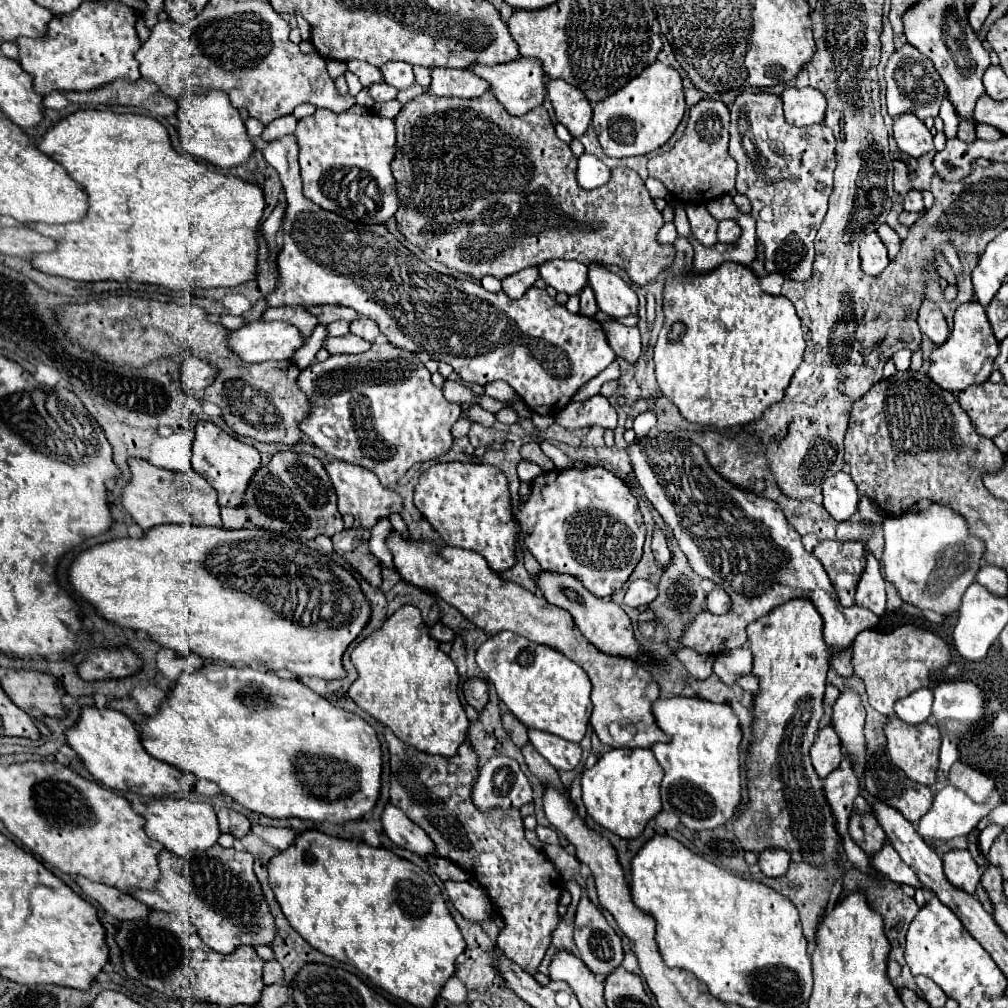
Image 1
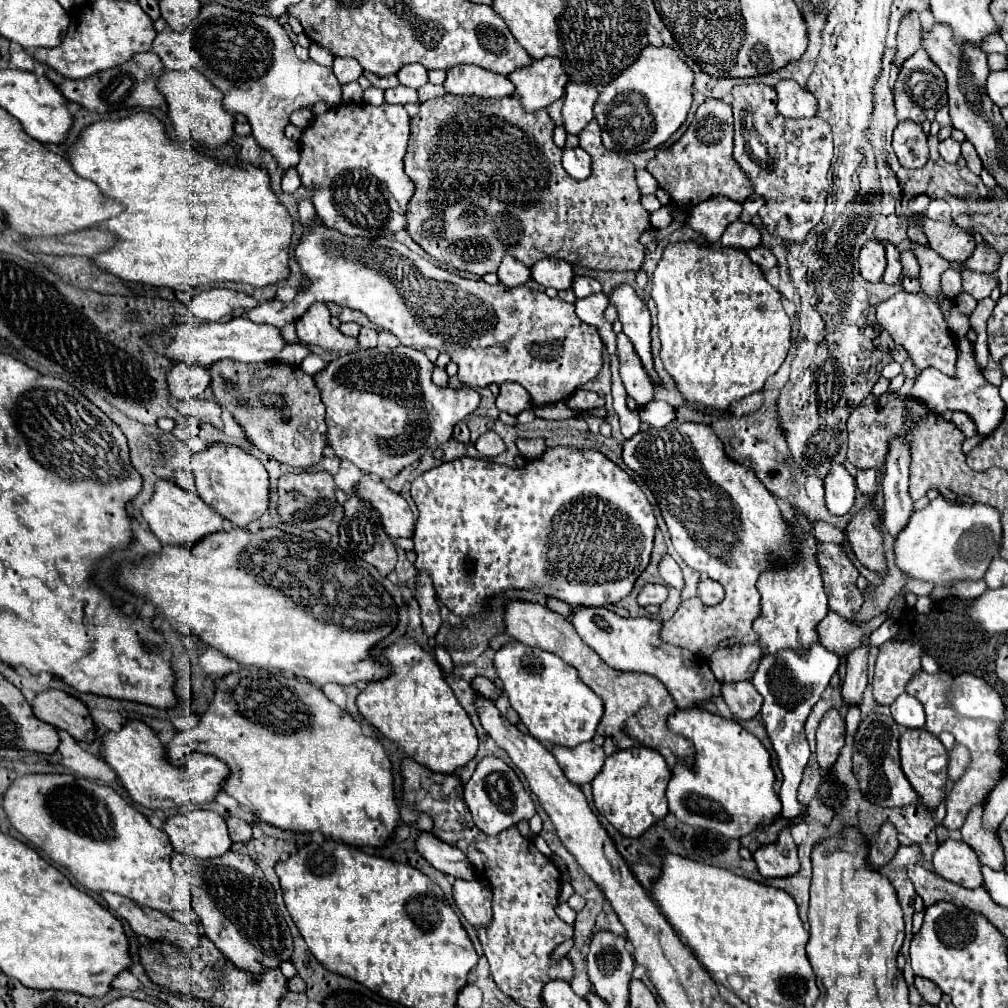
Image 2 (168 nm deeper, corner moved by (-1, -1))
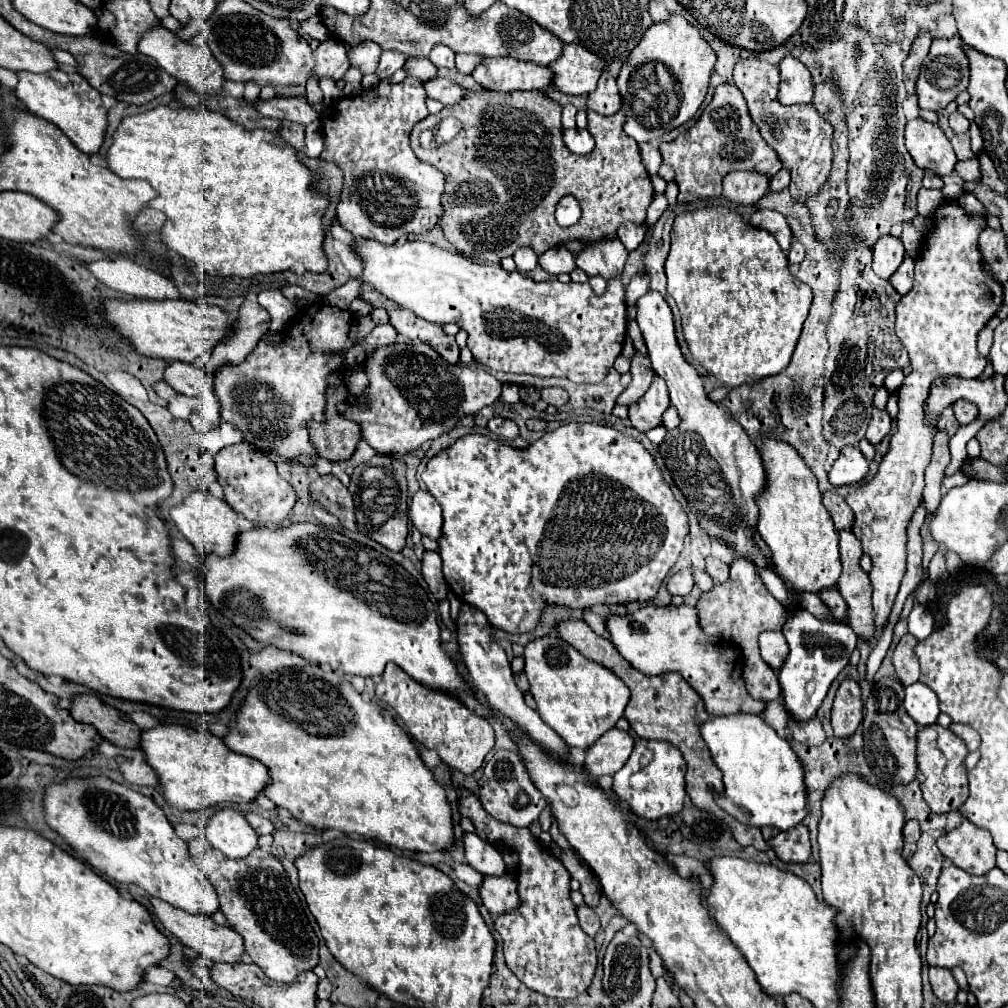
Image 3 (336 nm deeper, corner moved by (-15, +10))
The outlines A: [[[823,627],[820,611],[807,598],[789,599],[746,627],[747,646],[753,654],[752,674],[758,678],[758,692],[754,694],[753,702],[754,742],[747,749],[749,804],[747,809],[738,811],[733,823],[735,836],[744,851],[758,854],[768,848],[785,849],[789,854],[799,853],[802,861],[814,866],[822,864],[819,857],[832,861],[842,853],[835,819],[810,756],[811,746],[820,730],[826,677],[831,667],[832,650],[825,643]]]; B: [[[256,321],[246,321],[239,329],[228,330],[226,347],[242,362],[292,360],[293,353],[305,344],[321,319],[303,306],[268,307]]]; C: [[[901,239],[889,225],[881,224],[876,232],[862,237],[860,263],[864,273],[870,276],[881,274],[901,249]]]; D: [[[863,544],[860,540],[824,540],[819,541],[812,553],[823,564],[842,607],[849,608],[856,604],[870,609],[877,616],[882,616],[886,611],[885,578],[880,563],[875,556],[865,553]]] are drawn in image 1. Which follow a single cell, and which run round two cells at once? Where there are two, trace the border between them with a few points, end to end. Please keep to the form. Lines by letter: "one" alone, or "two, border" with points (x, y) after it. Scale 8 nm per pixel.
A: one
B: two, border (261, 319), (289, 322), (306, 339)
C: two, border (876, 232), (884, 246), (890, 260)
D: two, border (866, 554), (864, 569), (855, 587), (854, 601), (856, 603)

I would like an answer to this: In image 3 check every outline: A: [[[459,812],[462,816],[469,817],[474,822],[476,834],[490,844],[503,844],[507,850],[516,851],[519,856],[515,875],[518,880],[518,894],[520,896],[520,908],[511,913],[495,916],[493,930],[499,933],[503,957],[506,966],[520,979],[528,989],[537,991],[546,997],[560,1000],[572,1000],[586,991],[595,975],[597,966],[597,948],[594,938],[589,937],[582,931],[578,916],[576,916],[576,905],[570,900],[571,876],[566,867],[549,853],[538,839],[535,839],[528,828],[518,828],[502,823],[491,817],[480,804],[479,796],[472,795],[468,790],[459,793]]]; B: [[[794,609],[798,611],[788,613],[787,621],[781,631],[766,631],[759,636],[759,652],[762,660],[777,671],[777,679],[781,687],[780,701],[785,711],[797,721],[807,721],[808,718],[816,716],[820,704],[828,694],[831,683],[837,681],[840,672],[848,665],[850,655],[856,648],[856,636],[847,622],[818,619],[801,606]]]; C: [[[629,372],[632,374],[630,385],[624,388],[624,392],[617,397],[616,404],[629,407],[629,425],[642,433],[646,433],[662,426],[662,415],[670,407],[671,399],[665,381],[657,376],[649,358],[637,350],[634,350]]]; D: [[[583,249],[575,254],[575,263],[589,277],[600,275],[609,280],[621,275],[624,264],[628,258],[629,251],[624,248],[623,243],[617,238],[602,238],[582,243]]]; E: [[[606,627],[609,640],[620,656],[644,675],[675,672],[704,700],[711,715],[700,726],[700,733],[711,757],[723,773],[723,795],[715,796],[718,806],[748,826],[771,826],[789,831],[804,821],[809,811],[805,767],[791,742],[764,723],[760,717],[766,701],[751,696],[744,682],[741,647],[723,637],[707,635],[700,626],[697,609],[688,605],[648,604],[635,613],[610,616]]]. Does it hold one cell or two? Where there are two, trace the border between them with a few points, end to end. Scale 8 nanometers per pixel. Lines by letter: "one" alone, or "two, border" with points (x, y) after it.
A: one
B: two, border (781, 631), (788, 645), (788, 653), (786, 660), (777, 672)
C: two, border (657, 376), (651, 382), (647, 391), (635, 403), (628, 406)
D: one
E: two, border (759, 716), (749, 713), (731, 713), (711, 717)

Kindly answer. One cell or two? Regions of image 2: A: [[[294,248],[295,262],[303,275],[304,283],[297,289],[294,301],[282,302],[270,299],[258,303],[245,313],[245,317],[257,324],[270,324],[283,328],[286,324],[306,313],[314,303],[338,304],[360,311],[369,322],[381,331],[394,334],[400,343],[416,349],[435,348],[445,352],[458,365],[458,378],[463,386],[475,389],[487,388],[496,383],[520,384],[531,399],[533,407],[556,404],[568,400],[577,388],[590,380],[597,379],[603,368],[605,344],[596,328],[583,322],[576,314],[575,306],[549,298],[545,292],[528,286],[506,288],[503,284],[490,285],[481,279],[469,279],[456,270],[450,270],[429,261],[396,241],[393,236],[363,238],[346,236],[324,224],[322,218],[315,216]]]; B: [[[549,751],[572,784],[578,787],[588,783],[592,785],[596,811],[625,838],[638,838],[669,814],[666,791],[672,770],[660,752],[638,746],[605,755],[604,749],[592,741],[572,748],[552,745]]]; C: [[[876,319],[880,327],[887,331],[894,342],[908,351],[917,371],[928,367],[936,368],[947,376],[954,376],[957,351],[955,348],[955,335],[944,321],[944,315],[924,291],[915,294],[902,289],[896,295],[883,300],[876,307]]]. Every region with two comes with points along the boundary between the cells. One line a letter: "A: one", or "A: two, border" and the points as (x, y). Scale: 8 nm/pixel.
A: one
B: two, border (607, 755), (601, 768), (592, 777), (590, 782)
C: one

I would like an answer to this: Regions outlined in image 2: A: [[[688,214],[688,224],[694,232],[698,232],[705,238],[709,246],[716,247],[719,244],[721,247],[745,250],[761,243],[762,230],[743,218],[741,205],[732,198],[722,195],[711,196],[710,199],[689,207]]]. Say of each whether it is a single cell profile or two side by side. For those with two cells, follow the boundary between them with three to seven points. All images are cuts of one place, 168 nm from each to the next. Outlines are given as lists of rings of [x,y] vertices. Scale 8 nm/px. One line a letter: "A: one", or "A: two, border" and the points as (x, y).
A: two, border (742, 218), (734, 219), (723, 230), (718, 240), (719, 243)

